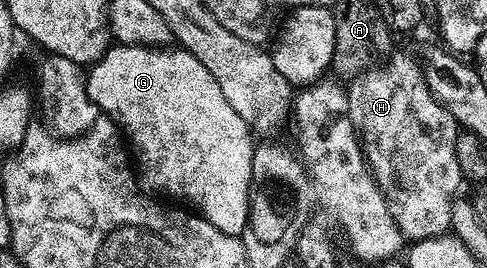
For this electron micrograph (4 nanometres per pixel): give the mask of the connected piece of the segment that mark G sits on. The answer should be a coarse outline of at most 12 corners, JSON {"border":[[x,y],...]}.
{"border":[[111,46],[86,95],[155,192],[241,236],[251,128],[190,51]]}

